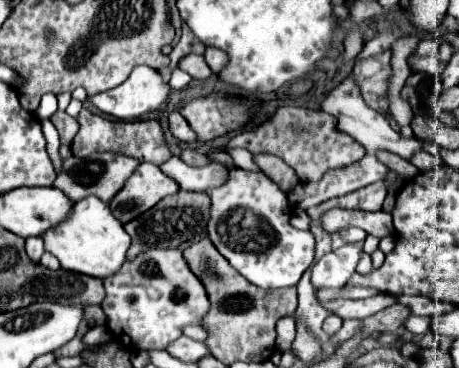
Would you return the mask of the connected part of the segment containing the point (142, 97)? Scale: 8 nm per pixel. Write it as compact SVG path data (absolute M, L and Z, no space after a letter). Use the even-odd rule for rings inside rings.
M138 65L122 85L98 93L90 97L90 101L116 119L136 119L156 111L166 101L168 93L170 87L162 81L156 69Z

